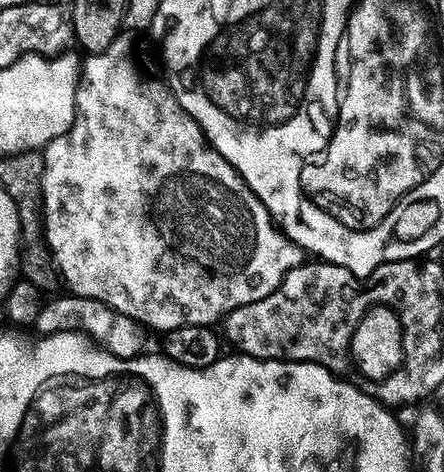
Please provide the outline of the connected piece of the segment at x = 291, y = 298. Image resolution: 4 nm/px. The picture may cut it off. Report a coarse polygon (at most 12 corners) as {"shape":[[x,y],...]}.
{"shape":[[309,261],[230,312],[253,358],[314,362],[355,386],[355,320],[403,262],[366,278]]}

